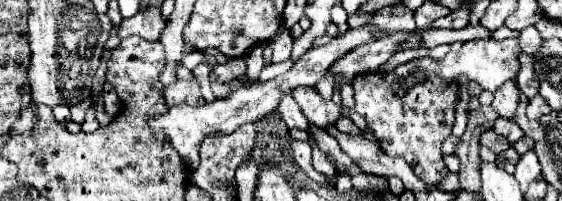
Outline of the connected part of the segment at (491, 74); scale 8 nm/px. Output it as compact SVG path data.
M477 39L464 43L458 52L450 51L440 61L424 57L400 65L388 75L358 75L352 81L356 111L366 119L384 153L404 157L424 183L434 185L448 175L442 159L442 141L452 133L459 78L465 76L494 93L504 81L516 79L520 53L520 39Z

